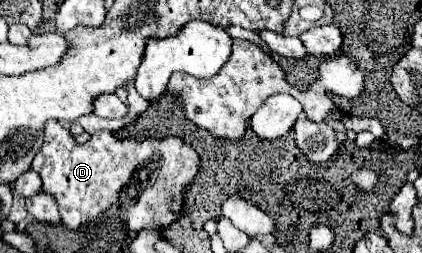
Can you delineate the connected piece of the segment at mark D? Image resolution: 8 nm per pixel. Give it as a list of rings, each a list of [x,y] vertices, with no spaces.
[[[48,121],[44,135],[46,135],[44,143],[32,161],[32,169],[42,177],[42,189],[56,197],[62,223],[68,229],[78,229],[82,223],[88,223],[96,215],[104,213],[112,203],[118,201],[120,191],[126,187],[126,189],[134,189],[134,193],[136,193],[134,203],[128,207],[130,229],[132,231],[142,231],[142,229],[162,231],[166,225],[170,225],[172,221],[176,221],[182,215],[186,185],[194,181],[194,177],[200,169],[200,157],[192,149],[192,145],[188,145],[186,141],[182,141],[180,137],[174,137],[174,135],[138,141],[132,137],[120,139],[108,131],[96,131],[94,135],[90,135],[90,139],[86,143],[80,145],[80,143],[72,141],[72,133],[66,127],[62,127],[58,121]]]

